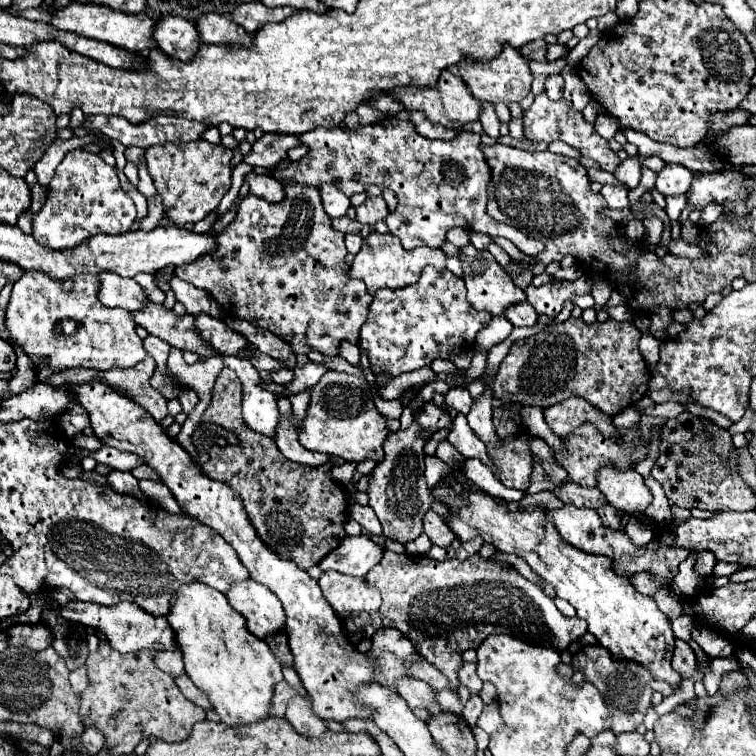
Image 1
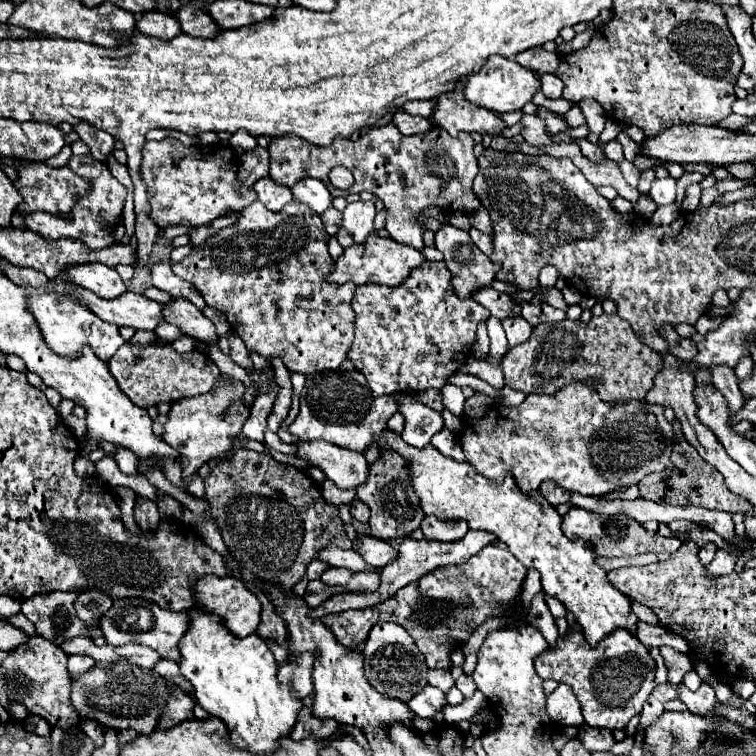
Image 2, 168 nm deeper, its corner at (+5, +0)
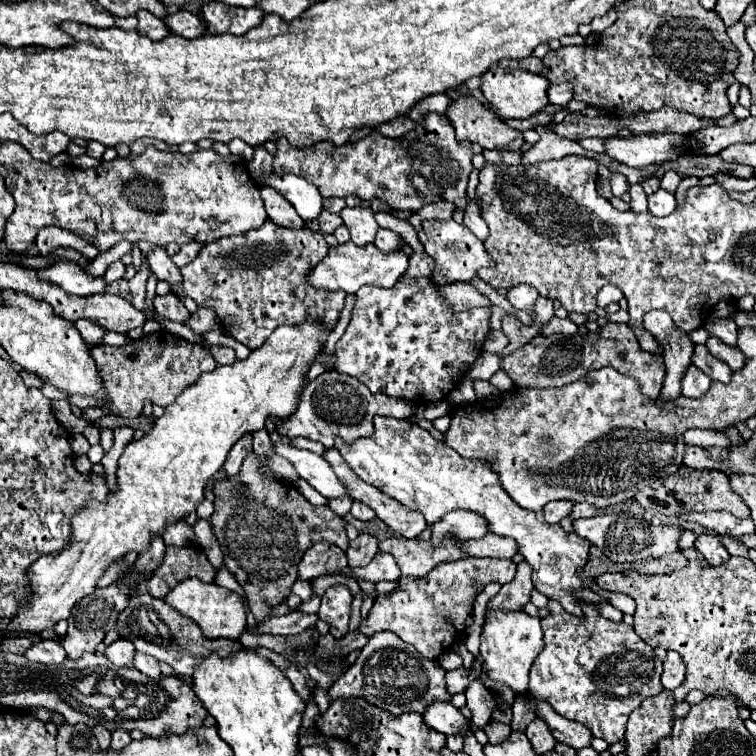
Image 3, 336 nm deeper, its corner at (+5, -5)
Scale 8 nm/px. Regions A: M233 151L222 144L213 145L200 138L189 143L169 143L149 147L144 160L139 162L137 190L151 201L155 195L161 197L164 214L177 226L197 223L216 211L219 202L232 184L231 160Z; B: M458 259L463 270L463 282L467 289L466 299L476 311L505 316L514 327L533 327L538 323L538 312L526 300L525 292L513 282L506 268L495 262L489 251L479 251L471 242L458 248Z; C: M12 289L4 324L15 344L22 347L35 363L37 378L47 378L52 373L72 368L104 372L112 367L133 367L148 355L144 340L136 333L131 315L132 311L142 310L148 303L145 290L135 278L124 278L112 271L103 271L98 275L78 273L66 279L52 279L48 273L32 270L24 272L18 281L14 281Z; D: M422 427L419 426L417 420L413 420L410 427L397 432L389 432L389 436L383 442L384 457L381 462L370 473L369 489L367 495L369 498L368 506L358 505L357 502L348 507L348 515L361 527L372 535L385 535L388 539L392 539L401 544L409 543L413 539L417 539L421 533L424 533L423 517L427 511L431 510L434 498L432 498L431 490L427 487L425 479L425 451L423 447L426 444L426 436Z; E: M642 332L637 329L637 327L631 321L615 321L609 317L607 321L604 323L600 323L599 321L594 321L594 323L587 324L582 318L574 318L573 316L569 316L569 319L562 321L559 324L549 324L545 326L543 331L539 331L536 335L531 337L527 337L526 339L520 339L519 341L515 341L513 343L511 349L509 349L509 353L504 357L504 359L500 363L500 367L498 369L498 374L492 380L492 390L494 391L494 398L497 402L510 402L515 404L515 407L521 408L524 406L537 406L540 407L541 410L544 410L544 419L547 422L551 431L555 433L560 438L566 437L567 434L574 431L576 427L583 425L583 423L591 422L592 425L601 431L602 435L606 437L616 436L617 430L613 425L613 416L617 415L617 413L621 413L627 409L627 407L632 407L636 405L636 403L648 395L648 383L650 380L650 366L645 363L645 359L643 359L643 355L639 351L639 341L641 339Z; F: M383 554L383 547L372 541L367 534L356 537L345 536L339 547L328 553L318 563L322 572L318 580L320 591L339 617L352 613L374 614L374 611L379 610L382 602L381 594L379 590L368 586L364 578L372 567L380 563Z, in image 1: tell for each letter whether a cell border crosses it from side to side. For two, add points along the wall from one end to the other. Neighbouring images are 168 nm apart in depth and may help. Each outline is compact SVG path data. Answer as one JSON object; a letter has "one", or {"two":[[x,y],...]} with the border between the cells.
{"A":{"two":[[144,159],[150,176],[157,193]]},"B":{"two":[[526,300],[511,304],[505,310],[504,315]]},"C":{"two":[[97,275],[99,284],[97,297],[107,307],[125,308],[130,312]]},"D":{"two":[[368,506],[371,507],[380,522],[382,533]]},"E":{"two":[[544,410],[564,398],[575,395],[584,398],[592,406],[602,410],[611,418]]},"F":{"two":[[322,572],[336,570],[343,574],[361,576],[363,578]]}}

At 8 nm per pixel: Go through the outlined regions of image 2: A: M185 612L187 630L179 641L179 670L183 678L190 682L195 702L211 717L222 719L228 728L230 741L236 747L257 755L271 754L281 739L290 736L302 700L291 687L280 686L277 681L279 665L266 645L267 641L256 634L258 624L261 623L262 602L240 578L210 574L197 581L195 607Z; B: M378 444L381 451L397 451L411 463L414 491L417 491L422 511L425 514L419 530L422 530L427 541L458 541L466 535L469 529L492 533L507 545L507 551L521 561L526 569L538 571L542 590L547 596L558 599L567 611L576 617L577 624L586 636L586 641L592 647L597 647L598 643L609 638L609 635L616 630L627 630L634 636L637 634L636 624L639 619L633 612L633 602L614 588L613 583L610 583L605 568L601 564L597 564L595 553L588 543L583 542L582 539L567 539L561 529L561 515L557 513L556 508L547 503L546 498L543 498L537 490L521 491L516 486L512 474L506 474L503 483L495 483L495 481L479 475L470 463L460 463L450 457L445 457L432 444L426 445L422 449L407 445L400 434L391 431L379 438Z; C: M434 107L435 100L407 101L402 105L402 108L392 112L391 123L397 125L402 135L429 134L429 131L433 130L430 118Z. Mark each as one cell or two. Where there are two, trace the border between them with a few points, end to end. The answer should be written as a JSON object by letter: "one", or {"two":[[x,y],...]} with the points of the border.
{"A":{"two":[[195,606],[215,612],[227,628],[238,636],[255,633]]},"B":{"two":[[425,516],[433,515],[443,521],[463,521],[469,528]]},"C":{"two":[[401,109],[413,115],[426,116],[429,119]]}}

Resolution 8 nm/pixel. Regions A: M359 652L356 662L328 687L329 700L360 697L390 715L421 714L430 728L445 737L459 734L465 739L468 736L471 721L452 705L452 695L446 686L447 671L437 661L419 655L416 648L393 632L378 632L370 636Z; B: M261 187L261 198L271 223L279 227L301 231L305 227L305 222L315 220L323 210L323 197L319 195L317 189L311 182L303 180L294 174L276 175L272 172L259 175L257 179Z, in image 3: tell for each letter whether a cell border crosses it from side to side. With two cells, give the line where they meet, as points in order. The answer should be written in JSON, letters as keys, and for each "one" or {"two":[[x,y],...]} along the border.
{"A":{"two":[[450,703],[432,702],[421,714]]},"B":{"two":[[261,187],[265,185],[277,191],[305,221]]}}

